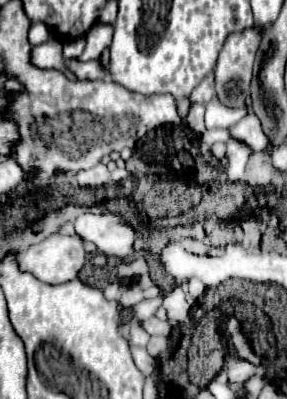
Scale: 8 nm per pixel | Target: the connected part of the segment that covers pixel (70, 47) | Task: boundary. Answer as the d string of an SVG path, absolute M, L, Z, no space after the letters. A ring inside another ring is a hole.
M85 33L63 43L63 55L67 55L67 57L77 57L83 53L83 49L85 49Z

